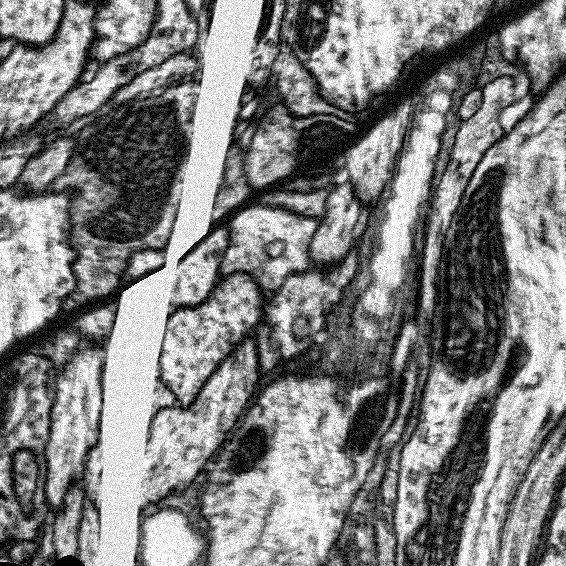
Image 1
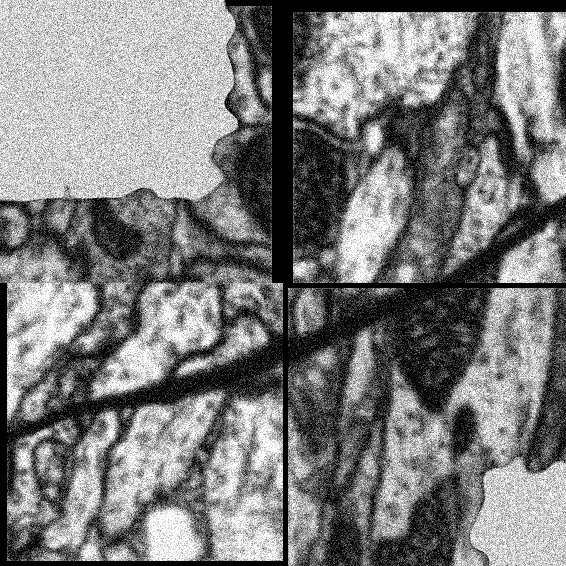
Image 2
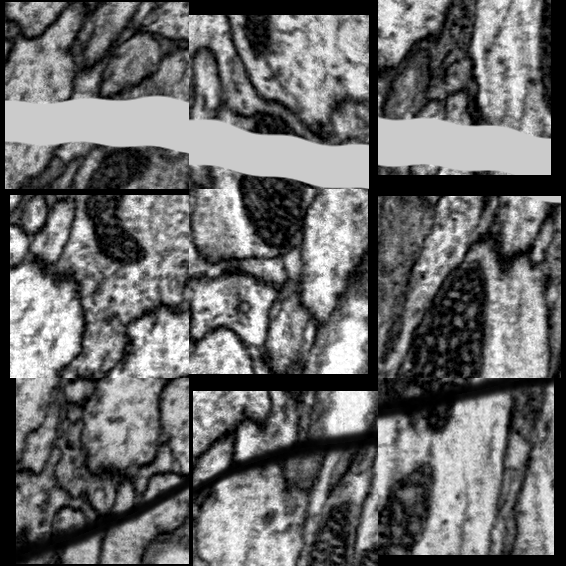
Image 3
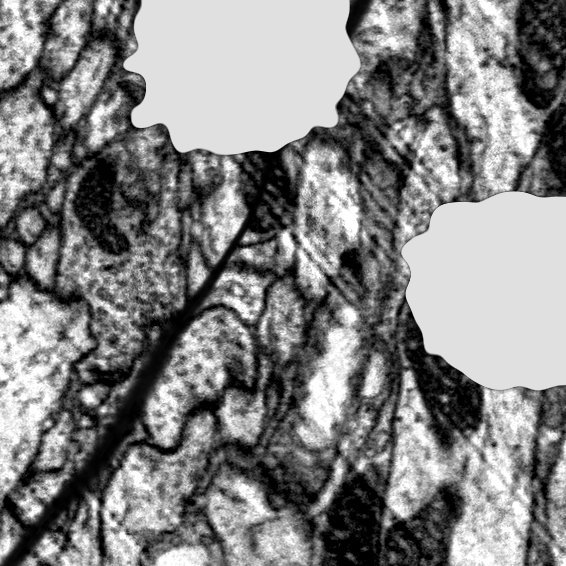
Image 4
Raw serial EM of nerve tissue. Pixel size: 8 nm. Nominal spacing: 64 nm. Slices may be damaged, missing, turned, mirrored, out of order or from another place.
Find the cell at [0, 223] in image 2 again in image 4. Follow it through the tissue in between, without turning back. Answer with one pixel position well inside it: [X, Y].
[11, 255]

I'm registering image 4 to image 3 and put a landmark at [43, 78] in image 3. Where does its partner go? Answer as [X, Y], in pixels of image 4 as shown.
[26, 123]

